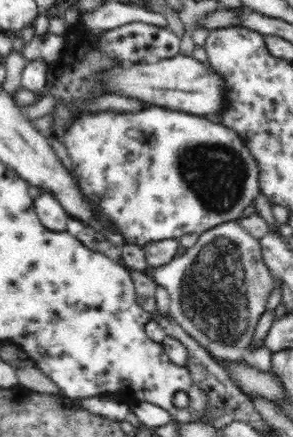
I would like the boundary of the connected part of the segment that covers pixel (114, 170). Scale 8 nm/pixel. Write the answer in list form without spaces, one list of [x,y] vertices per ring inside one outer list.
[[[159,106],[147,107],[136,113],[117,113],[115,111],[101,111],[98,113],[84,111],[80,118],[72,121],[63,134],[63,143],[74,165],[76,180],[80,184],[84,195],[114,224],[114,228],[122,234],[125,244],[142,247],[144,244],[158,240],[179,239],[183,234],[191,232],[202,233],[210,228],[215,228],[229,220],[240,220],[243,210],[253,205],[253,200],[262,193],[259,186],[259,165],[243,139],[231,128],[219,124],[211,117],[191,116],[185,112],[175,112],[169,108]]]

